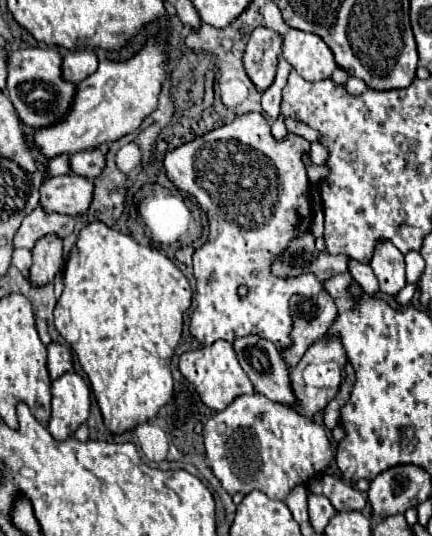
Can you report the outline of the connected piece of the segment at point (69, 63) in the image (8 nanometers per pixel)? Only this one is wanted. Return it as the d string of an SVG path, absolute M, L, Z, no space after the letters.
M76 50L64 56L62 60L62 78L72 84L82 82L86 76L94 74L98 68L98 58L90 50Z

